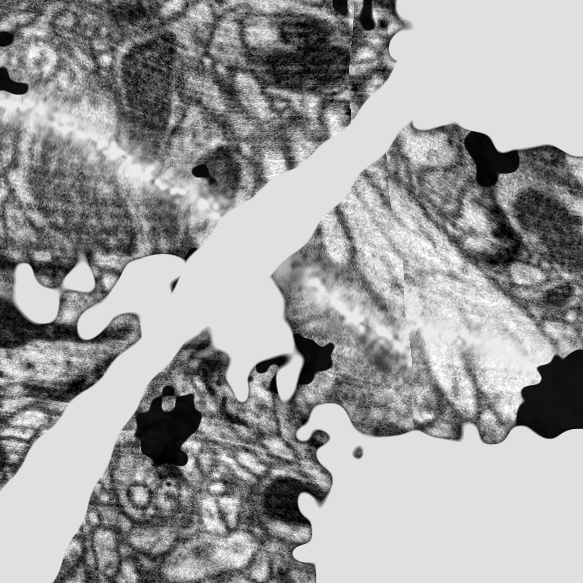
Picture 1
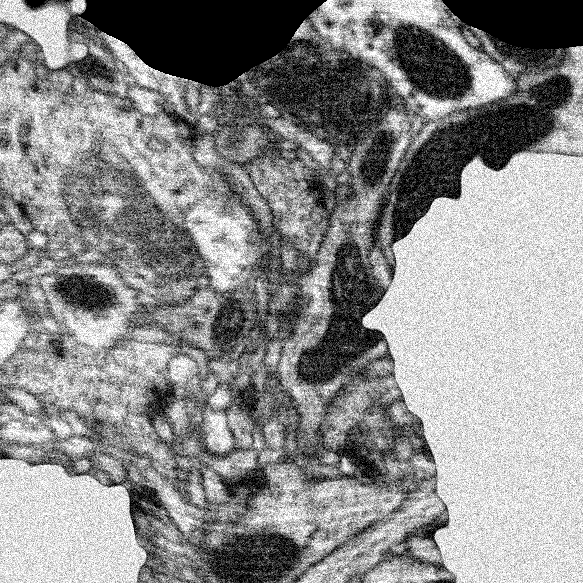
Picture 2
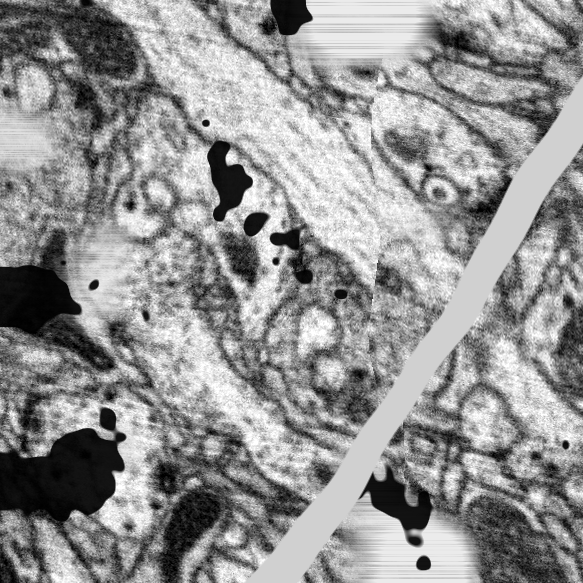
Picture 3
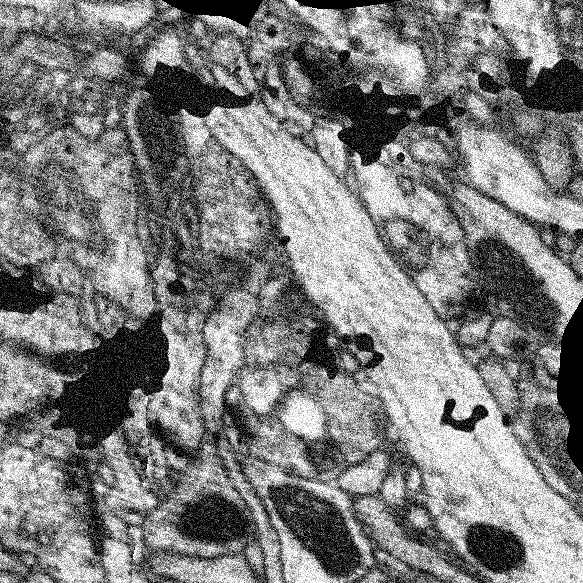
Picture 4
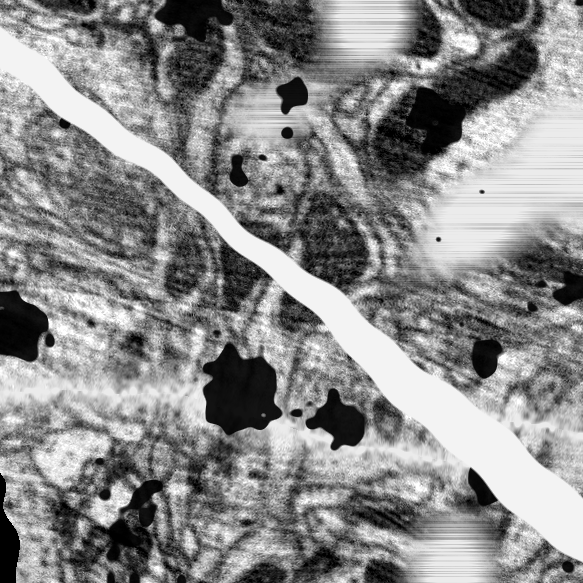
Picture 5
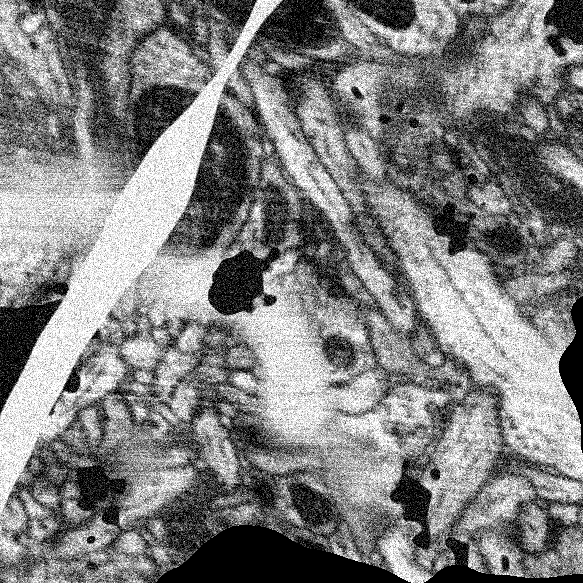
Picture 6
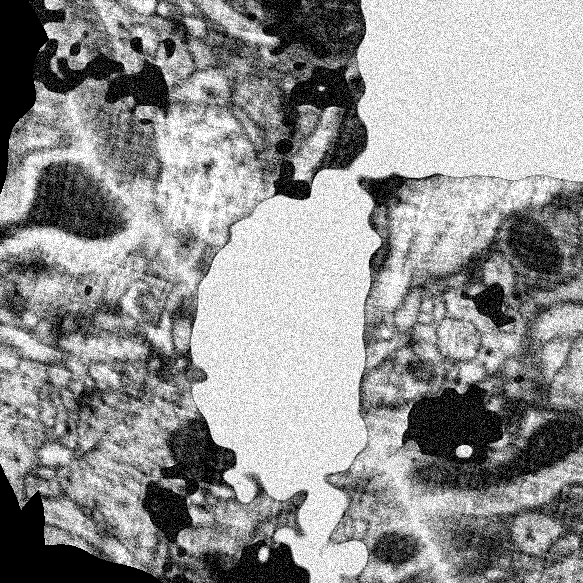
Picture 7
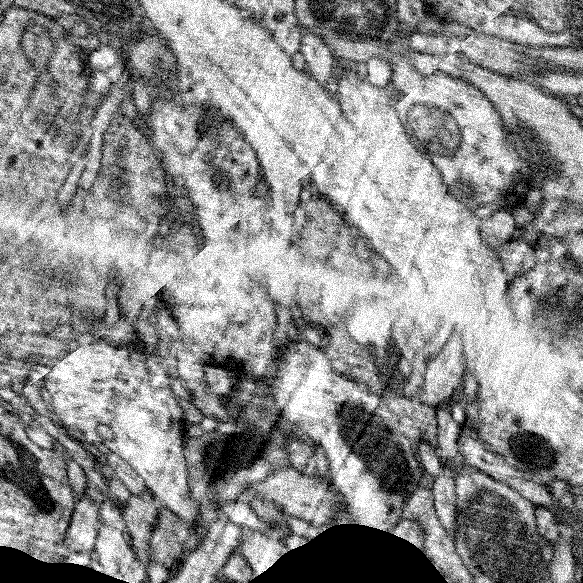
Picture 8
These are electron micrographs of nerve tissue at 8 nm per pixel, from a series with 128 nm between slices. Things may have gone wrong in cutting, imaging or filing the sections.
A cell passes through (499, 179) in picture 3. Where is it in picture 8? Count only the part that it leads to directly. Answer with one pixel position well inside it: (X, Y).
(486, 158)

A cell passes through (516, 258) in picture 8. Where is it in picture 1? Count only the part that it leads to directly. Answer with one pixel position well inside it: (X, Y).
(563, 332)

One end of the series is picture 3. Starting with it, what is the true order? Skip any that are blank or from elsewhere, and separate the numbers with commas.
3, 8, 4, 1, 6, 5, 2, 7

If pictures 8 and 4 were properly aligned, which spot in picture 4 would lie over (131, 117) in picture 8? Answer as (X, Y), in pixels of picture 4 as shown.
(133, 191)

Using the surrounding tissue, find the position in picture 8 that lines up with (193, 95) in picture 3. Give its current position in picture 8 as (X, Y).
(196, 64)

